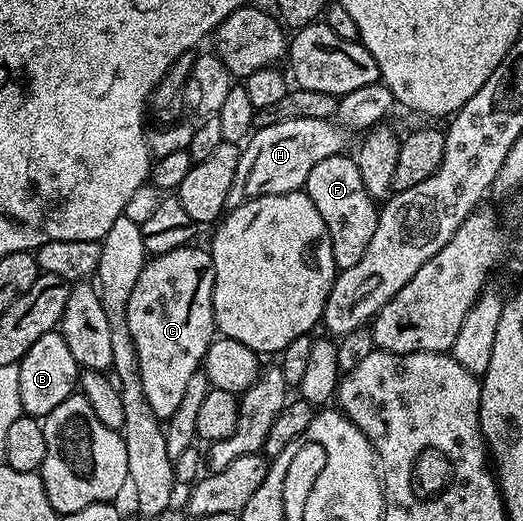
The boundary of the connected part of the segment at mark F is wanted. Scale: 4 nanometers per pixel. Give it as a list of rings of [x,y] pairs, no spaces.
[[[346,156],[329,157],[316,163],[304,186],[312,203],[316,203],[316,211],[320,211],[320,219],[324,219],[324,227],[328,227],[334,264],[339,270],[356,267],[356,263],[360,263],[364,250],[376,232],[379,211],[374,198],[368,195],[368,187],[364,187],[364,179],[360,179],[357,160]]]

